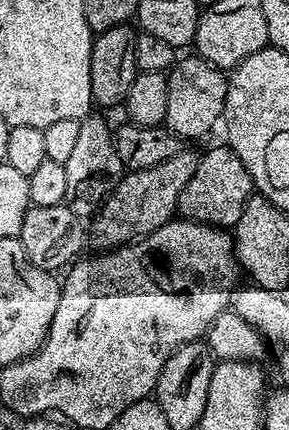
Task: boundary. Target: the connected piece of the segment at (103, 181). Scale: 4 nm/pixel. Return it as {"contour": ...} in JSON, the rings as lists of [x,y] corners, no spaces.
{"contour":[[[90,114],[81,121],[79,138],[74,146],[71,158],[64,164],[67,170],[67,194],[65,203],[69,205],[74,217],[92,217],[98,211],[105,197],[116,188],[123,175],[123,165],[115,150],[113,141],[115,132],[105,120],[100,120],[97,114]]]}

